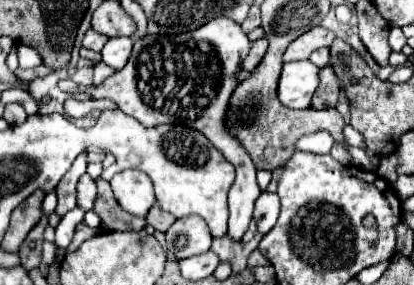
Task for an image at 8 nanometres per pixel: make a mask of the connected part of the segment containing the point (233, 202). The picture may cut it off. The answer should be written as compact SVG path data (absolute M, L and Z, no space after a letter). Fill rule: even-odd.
M215 17L203 27L189 33L147 35L143 39L137 39L129 63L121 71L105 79L103 85L87 87L65 79L58 86L70 94L86 91L95 99L113 99L125 115L135 117L145 127L177 123L201 131L237 169L237 179L229 191L231 217L227 235L233 241L241 241L251 223L253 205L261 195L261 189L255 179L257 169L251 163L251 157L243 151L243 147L239 147L239 143L235 143L235 139L231 139L231 135L227 135L223 115L227 111L227 99L237 85L237 69L241 69L243 55L249 51L249 47L251 41L239 23L229 17Z

